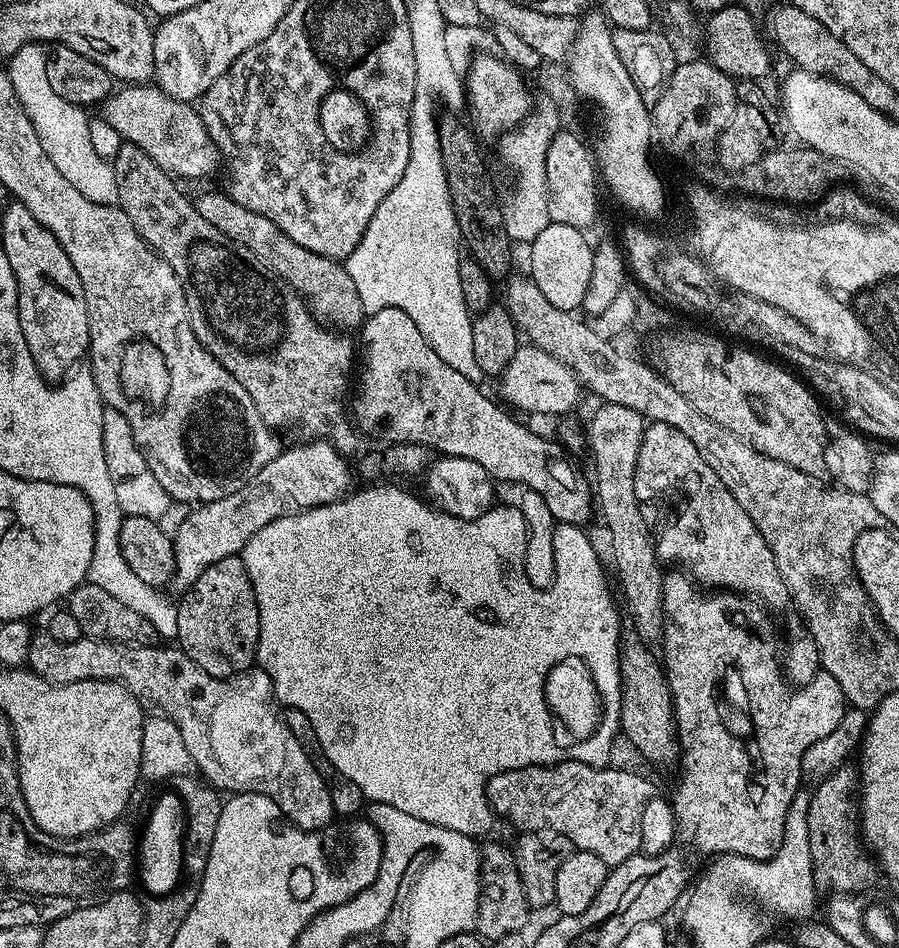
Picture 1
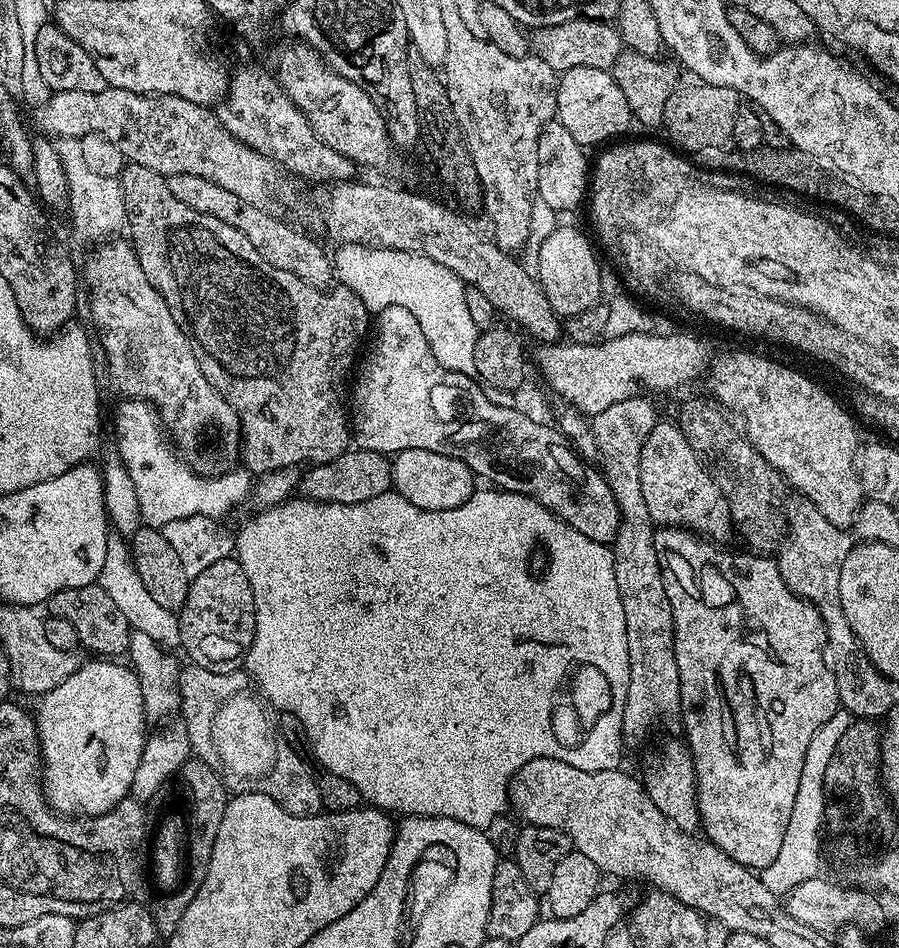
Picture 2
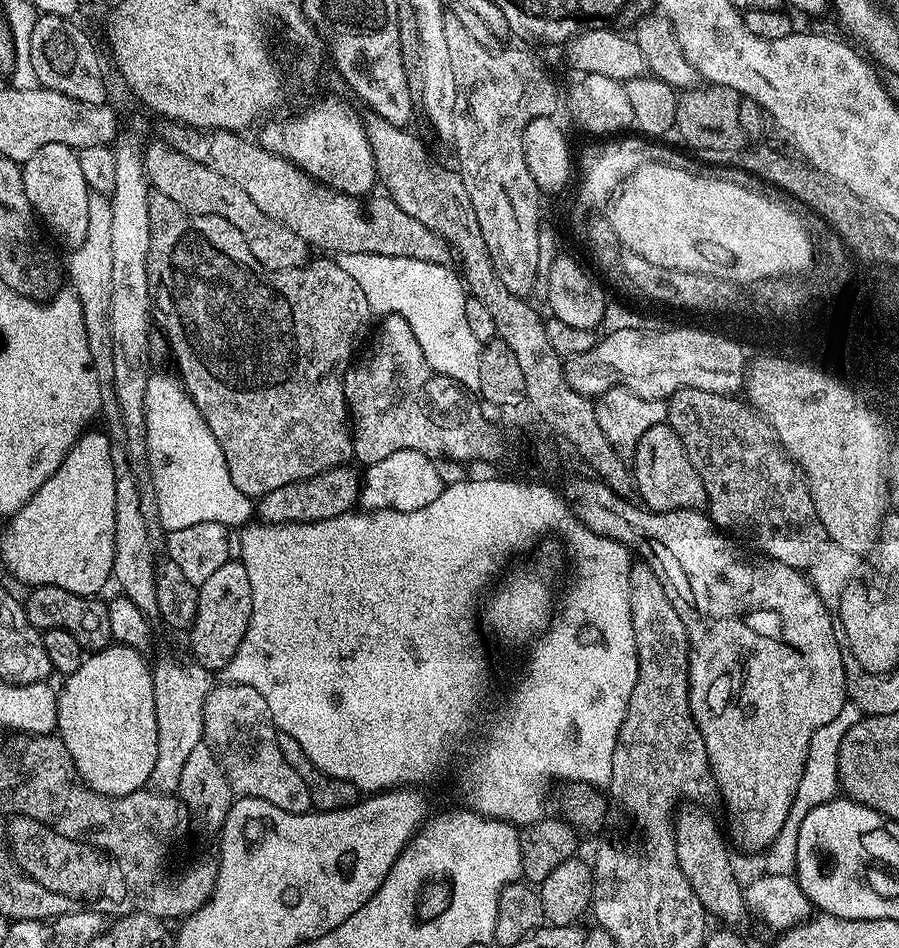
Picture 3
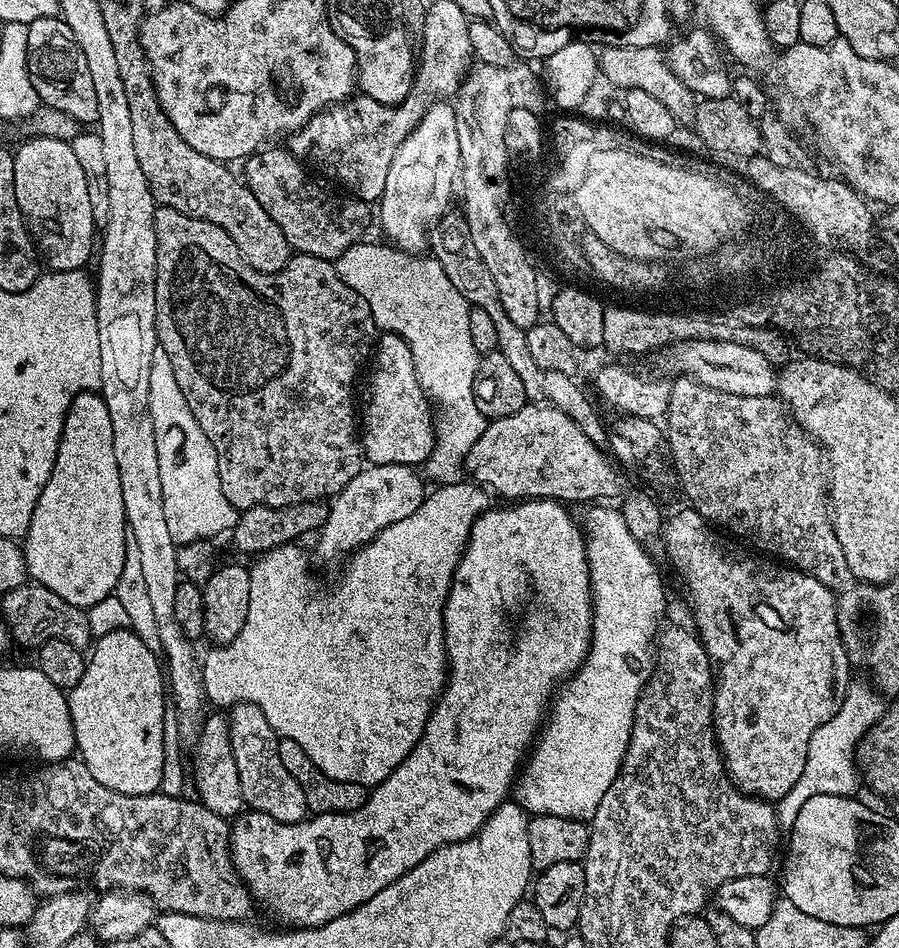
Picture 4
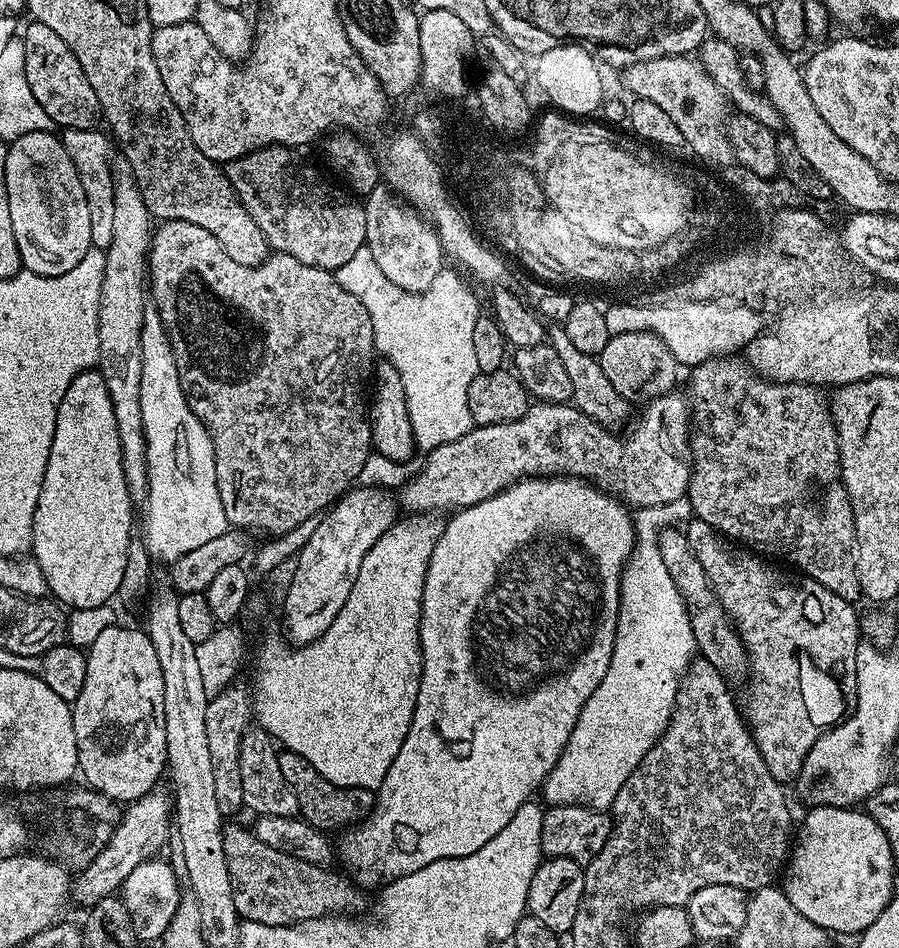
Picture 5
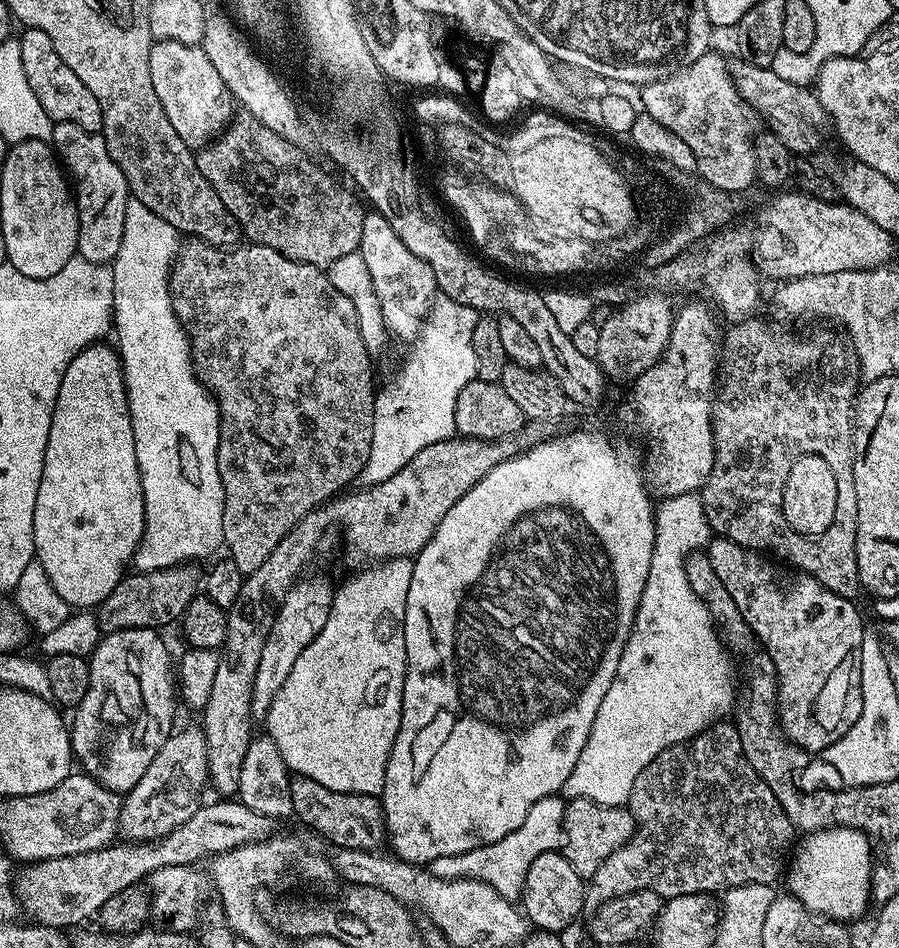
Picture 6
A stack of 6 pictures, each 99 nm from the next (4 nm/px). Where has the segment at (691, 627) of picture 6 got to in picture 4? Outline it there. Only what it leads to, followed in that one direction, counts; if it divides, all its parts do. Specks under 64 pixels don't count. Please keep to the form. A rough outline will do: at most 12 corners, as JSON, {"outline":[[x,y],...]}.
{"outline":[[588,512],[592,647],[514,800],[591,821],[652,679],[664,580]]}

